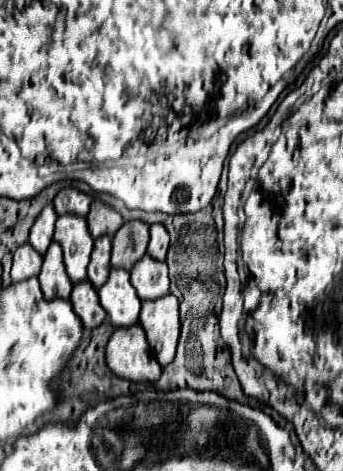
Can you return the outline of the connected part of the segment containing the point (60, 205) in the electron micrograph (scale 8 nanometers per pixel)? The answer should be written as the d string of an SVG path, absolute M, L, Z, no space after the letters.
M63 188L53 200L53 208L55 208L57 216L77 214L77 216L85 218L89 214L89 206L91 206L91 198L75 188Z

